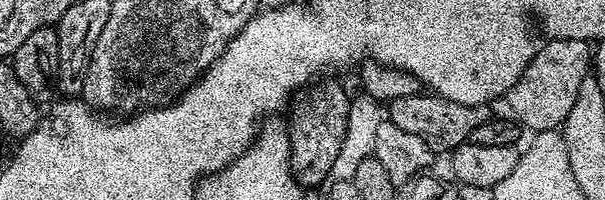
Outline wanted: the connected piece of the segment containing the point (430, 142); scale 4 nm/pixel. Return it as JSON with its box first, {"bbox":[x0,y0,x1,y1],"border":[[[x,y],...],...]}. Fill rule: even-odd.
{"bbox":[386,92,493,152],"border":[[[420,92],[409,96],[397,96],[386,103],[386,117],[397,128],[409,132],[412,136],[417,136],[417,140],[425,140],[425,144],[433,152],[450,152],[457,149],[460,144],[468,141],[471,133],[485,124],[485,120],[493,117],[493,110],[490,105],[470,106],[469,104],[457,104],[448,98],[441,98],[438,94],[430,92]]]}

